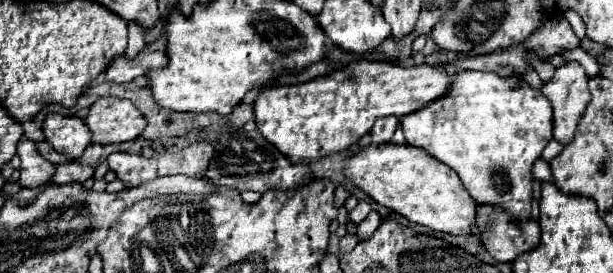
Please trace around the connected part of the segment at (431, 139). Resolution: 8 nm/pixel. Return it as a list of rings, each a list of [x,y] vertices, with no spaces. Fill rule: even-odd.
[[[444,63],[452,79],[448,95],[428,103],[412,115],[400,117],[408,145],[426,149],[438,161],[458,173],[476,203],[500,205],[518,219],[530,217],[532,163],[552,139],[550,101],[536,101],[534,91],[522,77],[502,77],[484,71],[462,71]]]

